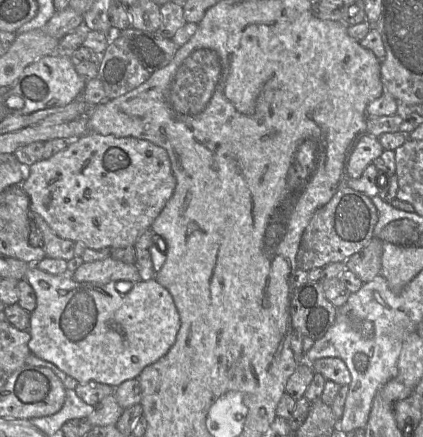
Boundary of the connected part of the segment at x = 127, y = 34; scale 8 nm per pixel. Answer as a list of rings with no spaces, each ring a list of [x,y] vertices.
[[[128,27],[120,31],[120,36],[150,73],[168,65],[179,49],[172,39],[162,37],[158,31],[149,32]]]

